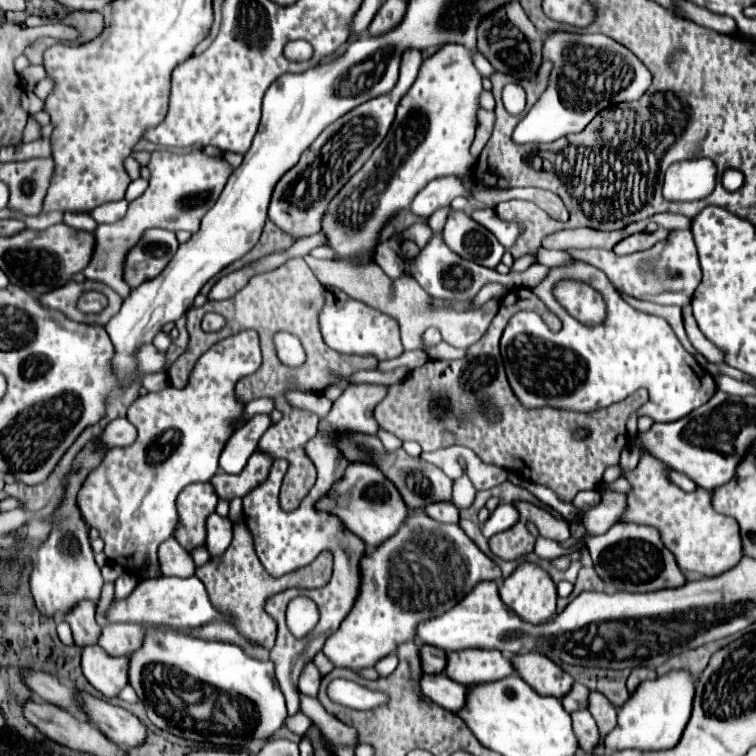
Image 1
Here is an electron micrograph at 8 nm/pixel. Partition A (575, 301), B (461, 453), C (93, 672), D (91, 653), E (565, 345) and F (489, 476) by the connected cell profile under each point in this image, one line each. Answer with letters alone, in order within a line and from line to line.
A
B F
C D
E

